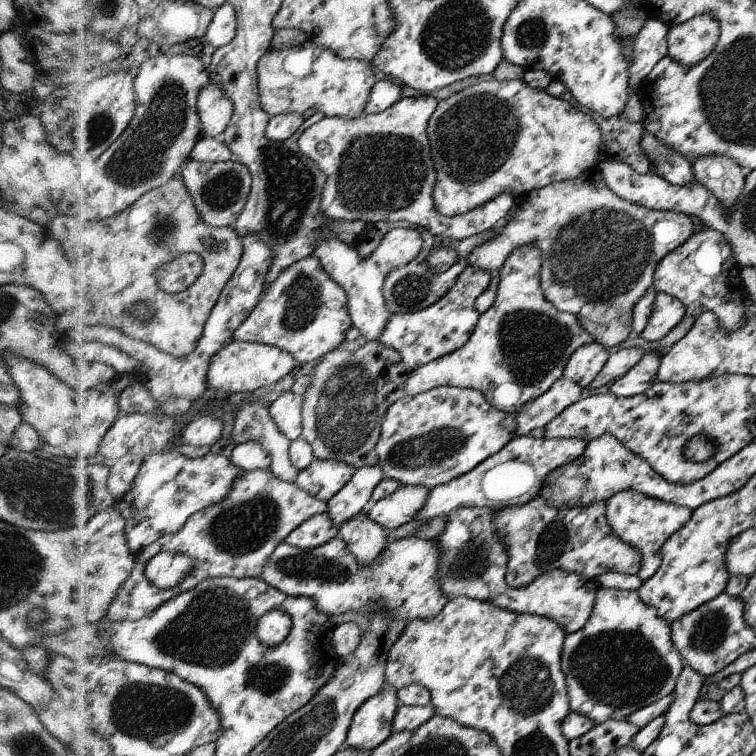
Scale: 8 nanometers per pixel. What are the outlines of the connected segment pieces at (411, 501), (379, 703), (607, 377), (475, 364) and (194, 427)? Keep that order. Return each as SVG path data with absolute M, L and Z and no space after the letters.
M400 485L395 492L379 500L368 512L372 522L379 523L386 532L419 518L420 510L427 505L430 488Z
M382 689L368 698L355 713L341 749L354 748L358 752L368 752L383 744L383 740L394 731L393 718L399 705L398 692L394 690Z
M640 347L624 348L624 350L614 352L602 372L591 382L588 388L592 392L598 392L599 388L612 384L618 378L622 378L634 365L638 364L644 355L645 352Z
M528 244L515 250L503 265L502 280L499 282L495 304L479 317L470 340L447 357L439 358L438 361L429 362L411 371L406 396L416 396L441 386L476 389L483 391L492 406L512 414L522 410L530 400L535 401L542 394L546 394L551 386L563 376L572 354L581 346L592 344L595 338L592 338L592 334L588 334L579 315L559 311L552 306L542 286L541 271L544 262L544 252L538 246Z
M204 414L186 428L182 442L197 447L214 446L222 440L224 430L226 430L226 422L222 418Z

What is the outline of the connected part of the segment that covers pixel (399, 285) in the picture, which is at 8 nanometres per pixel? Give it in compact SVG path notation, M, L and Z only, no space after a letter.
M504 221L503 223L500 222L495 225L490 230L486 230L484 233L476 234L462 240L448 240L448 238L445 238L445 240L442 241L444 246L446 248L453 248L456 251L457 258L456 262L452 264L448 270L444 270L444 272L440 272L440 274L432 272L432 270L426 266L426 255L430 254L430 250L434 248L434 243L437 240L428 230L424 230L424 227L418 228L423 234L422 248L419 252L420 256L417 260L411 261L410 264L395 269L387 276L387 280L383 285L383 296L387 301L388 310L391 311L391 314L413 313L421 311L422 309L427 309L430 305L434 305L435 302L438 302L440 298L446 296L446 294L450 292L452 286L459 280L460 274L462 274L468 266L472 266L472 253L483 244L486 244L486 242L490 242L492 238L496 238L496 234L502 233L507 226L508 222Z

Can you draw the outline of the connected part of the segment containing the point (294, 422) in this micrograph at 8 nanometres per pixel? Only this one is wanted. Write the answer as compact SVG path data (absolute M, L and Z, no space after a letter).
M292 390L284 393L272 405L272 416L290 440L303 438L304 406L306 405L307 399Z

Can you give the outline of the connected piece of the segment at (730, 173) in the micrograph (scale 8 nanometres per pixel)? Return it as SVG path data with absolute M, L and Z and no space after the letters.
M703 156L691 162L695 182L706 186L722 204L725 216L730 216L732 206L744 188L746 171L732 158L726 156Z

